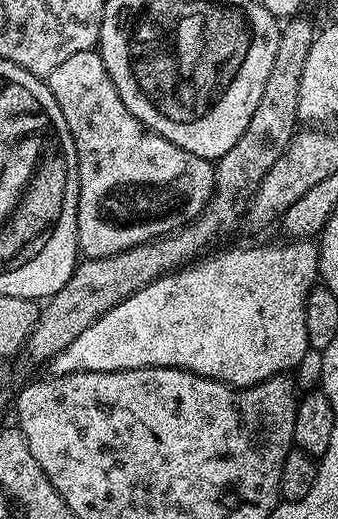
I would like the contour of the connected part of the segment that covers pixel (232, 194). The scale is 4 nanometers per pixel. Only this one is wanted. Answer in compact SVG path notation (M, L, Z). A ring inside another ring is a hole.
M307 16L288 18L282 23L277 56L273 56L273 72L269 72L269 80L265 80L265 92L261 92L261 100L257 100L257 108L253 108L253 116L249 116L249 124L245 132L241 132L241 140L237 140L237 144L233 144L233 148L229 148L229 152L225 152L225 156L214 163L215 191L209 196L205 208L193 221L153 242L135 245L107 257L80 261L65 286L46 299L45 305L40 309L39 319L25 345L25 353L33 361L50 363L51 358L61 352L61 348L69 348L69 344L73 344L73 340L77 340L77 336L81 336L81 332L85 332L89 324L105 316L109 308L121 304L121 300L125 300L141 287L148 286L153 280L198 259L206 246L213 245L218 238L225 237L238 222L244 221L261 180L265 180L265 172L269 172L269 168L277 164L297 133L295 122L300 121L301 72L305 72L305 59L309 57L309 48L316 33L317 26Z

